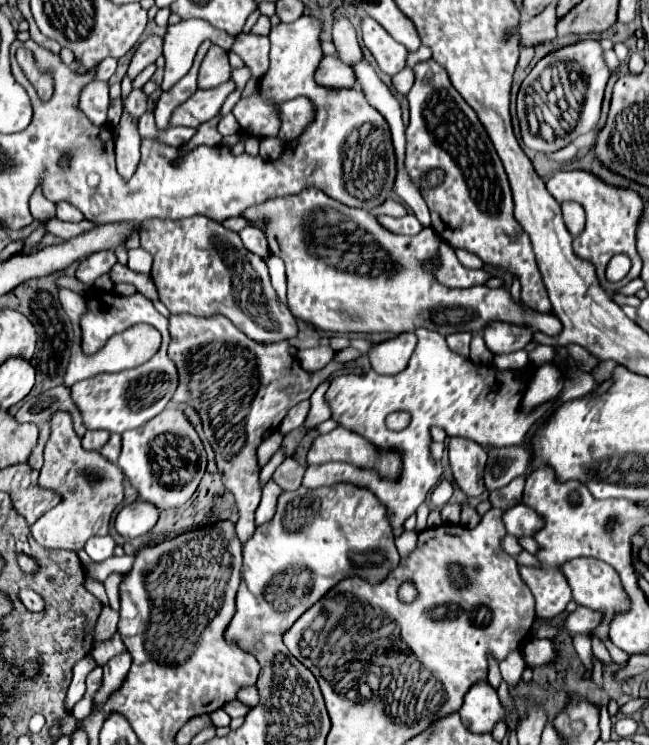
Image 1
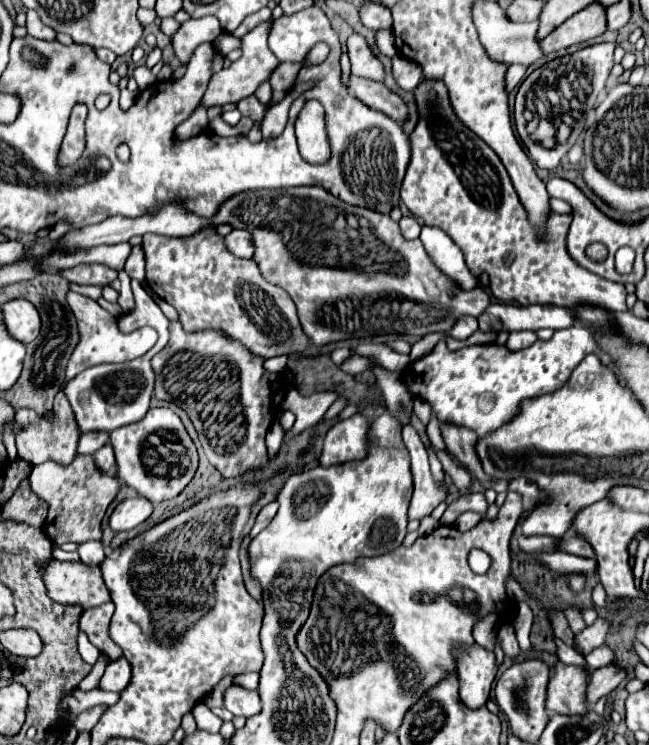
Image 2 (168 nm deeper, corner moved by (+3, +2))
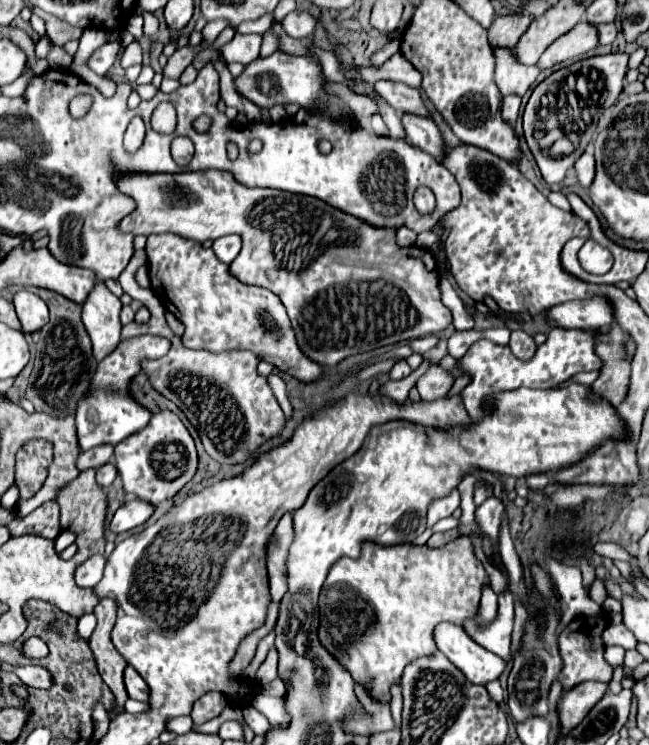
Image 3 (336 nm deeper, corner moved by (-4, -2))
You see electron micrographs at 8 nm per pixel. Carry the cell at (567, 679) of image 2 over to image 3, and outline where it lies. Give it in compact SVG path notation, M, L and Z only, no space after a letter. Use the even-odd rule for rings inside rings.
M600 609L600 613L594 617L586 617L586 615L574 617L568 623L568 627L562 631L560 655L562 655L564 665L562 665L558 679L564 685L564 689L570 689L590 679L612 679L612 667L604 659L604 641L602 641L602 633L608 625L610 625L610 615L604 609Z

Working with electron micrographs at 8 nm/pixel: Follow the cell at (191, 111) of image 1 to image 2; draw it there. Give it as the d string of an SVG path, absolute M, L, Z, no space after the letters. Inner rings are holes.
M269 19L269 21L259 23L253 31L249 31L249 33L241 39L241 41L243 41L243 49L241 49L241 51L243 51L243 55L241 55L235 63L231 63L227 69L221 69L219 73L215 73L215 75L211 77L209 87L207 87L207 91L205 91L205 95L203 95L201 103L199 103L201 107L209 109L209 107L213 107L213 105L237 103L237 101L241 101L243 97L253 95L253 93L255 93L255 89L259 87L259 83L261 83L261 81L265 81L265 79L269 79L271 71L279 65L277 57L275 57L275 55L271 55L271 49L267 47L269 29L271 29L271 19Z

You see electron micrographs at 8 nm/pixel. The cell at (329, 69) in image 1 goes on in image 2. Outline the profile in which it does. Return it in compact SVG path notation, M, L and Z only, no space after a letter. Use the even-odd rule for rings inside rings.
M349 75L347 87L349 87L351 95L355 95L357 99L361 99L371 109L377 109L377 111L389 115L397 123L403 123L403 119L407 117L405 103L393 91L389 91L383 83Z

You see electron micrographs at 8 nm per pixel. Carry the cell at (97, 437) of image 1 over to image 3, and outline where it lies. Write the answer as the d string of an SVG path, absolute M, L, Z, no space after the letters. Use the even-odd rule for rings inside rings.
M94 447L94 451L84 451L78 455L76 467L78 471L86 471L86 469L98 469L106 463L112 461L112 451L114 447Z

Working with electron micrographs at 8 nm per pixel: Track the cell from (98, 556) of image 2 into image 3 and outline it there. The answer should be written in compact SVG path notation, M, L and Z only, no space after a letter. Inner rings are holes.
M92 555L90 559L86 559L74 573L76 585L84 587L84 589L92 589L102 579L104 565L106 565L104 555Z

